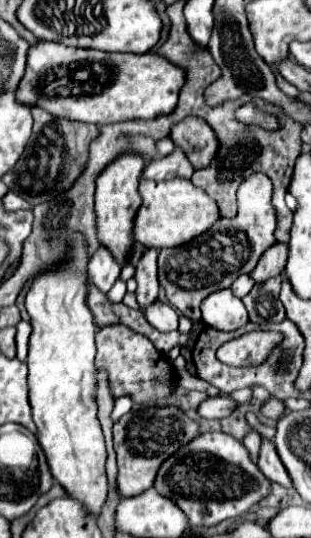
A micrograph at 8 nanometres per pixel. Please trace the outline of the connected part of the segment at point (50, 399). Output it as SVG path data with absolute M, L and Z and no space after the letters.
M76 235L68 271L64 271L64 275L40 275L40 279L32 283L26 295L26 309L32 319L26 363L30 369L28 387L32 417L38 429L36 437L48 459L52 477L72 499L82 503L86 515L98 517L108 497L108 453L96 417L96 325L92 325L92 313L88 313L88 305L84 303L86 263L88 255L84 243L80 243L80 235Z

